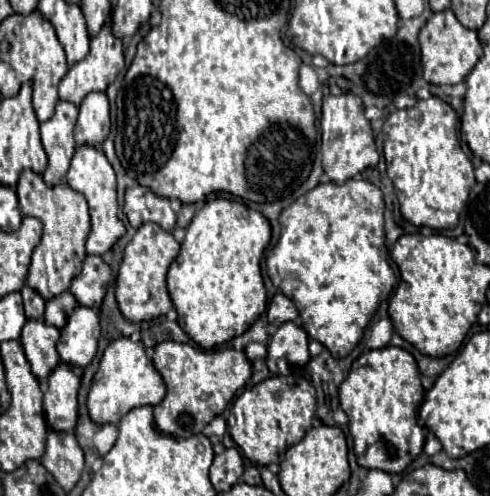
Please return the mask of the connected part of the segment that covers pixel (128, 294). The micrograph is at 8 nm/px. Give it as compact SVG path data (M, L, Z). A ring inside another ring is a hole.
M143 224L135 232L133 240L125 246L123 262L115 280L115 298L121 314L129 322L153 320L167 314L173 308L165 286L165 276L167 276L169 264L177 258L177 254L179 254L179 242L173 238L171 232L163 230L157 224Z

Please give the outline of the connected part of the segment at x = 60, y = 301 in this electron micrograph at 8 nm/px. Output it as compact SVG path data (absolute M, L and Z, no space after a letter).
M65 290L63 294L47 300L47 304L45 304L47 322L63 328L63 322L67 322L67 310L71 310L71 306L77 306L77 300L69 290Z

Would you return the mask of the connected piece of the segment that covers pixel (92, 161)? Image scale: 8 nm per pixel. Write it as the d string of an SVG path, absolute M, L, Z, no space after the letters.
M83 144L75 150L69 172L67 172L67 184L85 194L89 204L89 216L91 216L91 234L87 238L87 254L105 254L123 234L125 226L117 218L119 204L117 204L117 192L115 192L115 172L109 164L107 156L93 144Z

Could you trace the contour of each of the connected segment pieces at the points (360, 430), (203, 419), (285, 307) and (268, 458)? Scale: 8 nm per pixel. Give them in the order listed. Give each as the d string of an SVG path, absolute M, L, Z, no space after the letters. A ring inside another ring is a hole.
M385 346L381 350L369 350L353 362L349 376L339 386L338 398L341 408L349 416L349 432L359 466L391 474L405 470L411 462L411 430L418 424L418 408L424 395L417 362L403 348Z
M161 342L155 346L153 364L167 386L167 396L153 408L155 424L163 434L179 438L201 434L203 428L223 412L227 402L251 378L251 362L247 362L247 356L235 348L205 352L189 344Z
M275 294L271 304L269 304L269 310L267 310L267 318L271 324L279 326L283 322L289 322L289 320L295 320L299 314L297 314L297 308L295 304L283 296L283 294Z
M271 376L257 386L247 388L234 401L229 418L229 434L241 452L257 466L271 462L281 464L283 454L289 446L303 440L311 428L315 416L315 388L305 378L295 376Z

